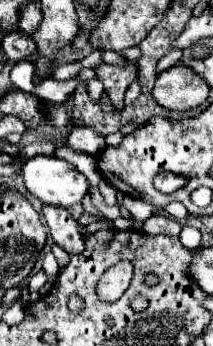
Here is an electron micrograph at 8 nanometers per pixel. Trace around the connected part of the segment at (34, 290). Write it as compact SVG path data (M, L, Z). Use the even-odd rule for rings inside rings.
M40 270L30 278L30 281L28 282L28 287L30 290L28 302L34 303L40 299L40 288L43 287L47 281L48 278L43 270Z

